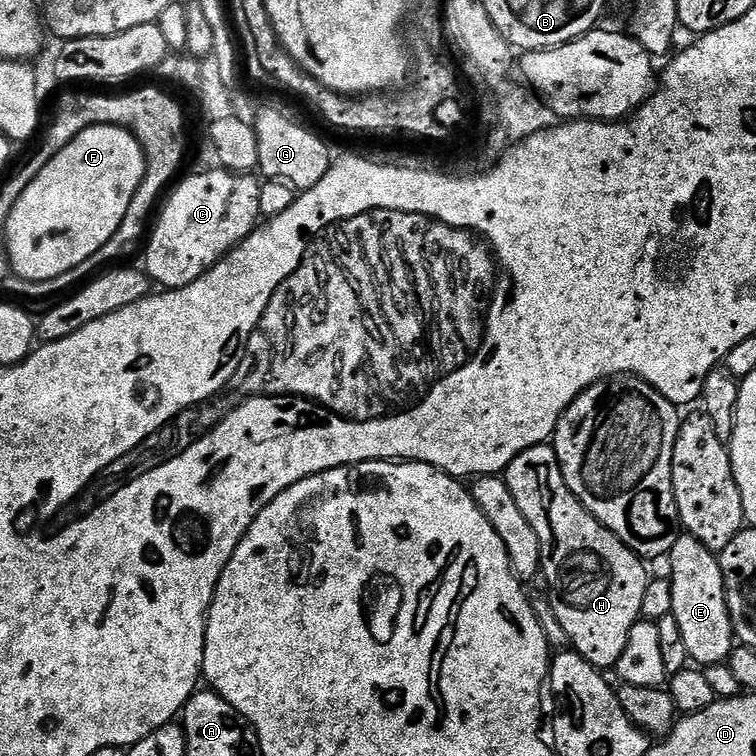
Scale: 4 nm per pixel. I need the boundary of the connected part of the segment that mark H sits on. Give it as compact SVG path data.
M551 443L527 448L518 454L518 458L514 458L514 462L510 462L502 475L510 486L510 494L514 494L514 502L518 502L518 510L522 510L526 522L534 526L534 534L538 534L542 550L542 576L548 579L547 591L550 593L552 609L558 622L562 622L562 630L566 630L569 645L597 670L615 668L618 658L622 658L622 650L626 650L630 630L641 619L642 598L650 579L650 573L644 569L645 561L629 550L607 526L598 522L598 518L590 515L584 503L571 492Z

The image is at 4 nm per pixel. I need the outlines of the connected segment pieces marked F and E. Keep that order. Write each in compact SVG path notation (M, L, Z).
M94 124L78 134L78 138L74 138L74 142L70 142L56 157L52 159L48 165L38 173L34 178L34 182L30 182L30 186L26 188L10 214L8 219L8 227L6 235L8 237L8 260L12 263L12 271L22 280L32 280L35 284L38 282L46 282L47 280L56 280L60 276L64 276L70 270L80 268L82 262L93 259L98 250L102 250L102 246L106 246L106 242L110 242L110 238L114 238L114 234L122 226L124 220L129 219L130 213L133 211L136 193L140 190L140 184L144 181L145 174L148 173L148 158L144 155L144 147L140 144L140 140L133 132L126 128L119 128L116 124Z
M681 534L670 553L672 560L672 615L682 630L689 661L700 666L723 664L737 647L736 631L732 629L732 615L724 589L724 575L717 553L710 551L698 538Z

